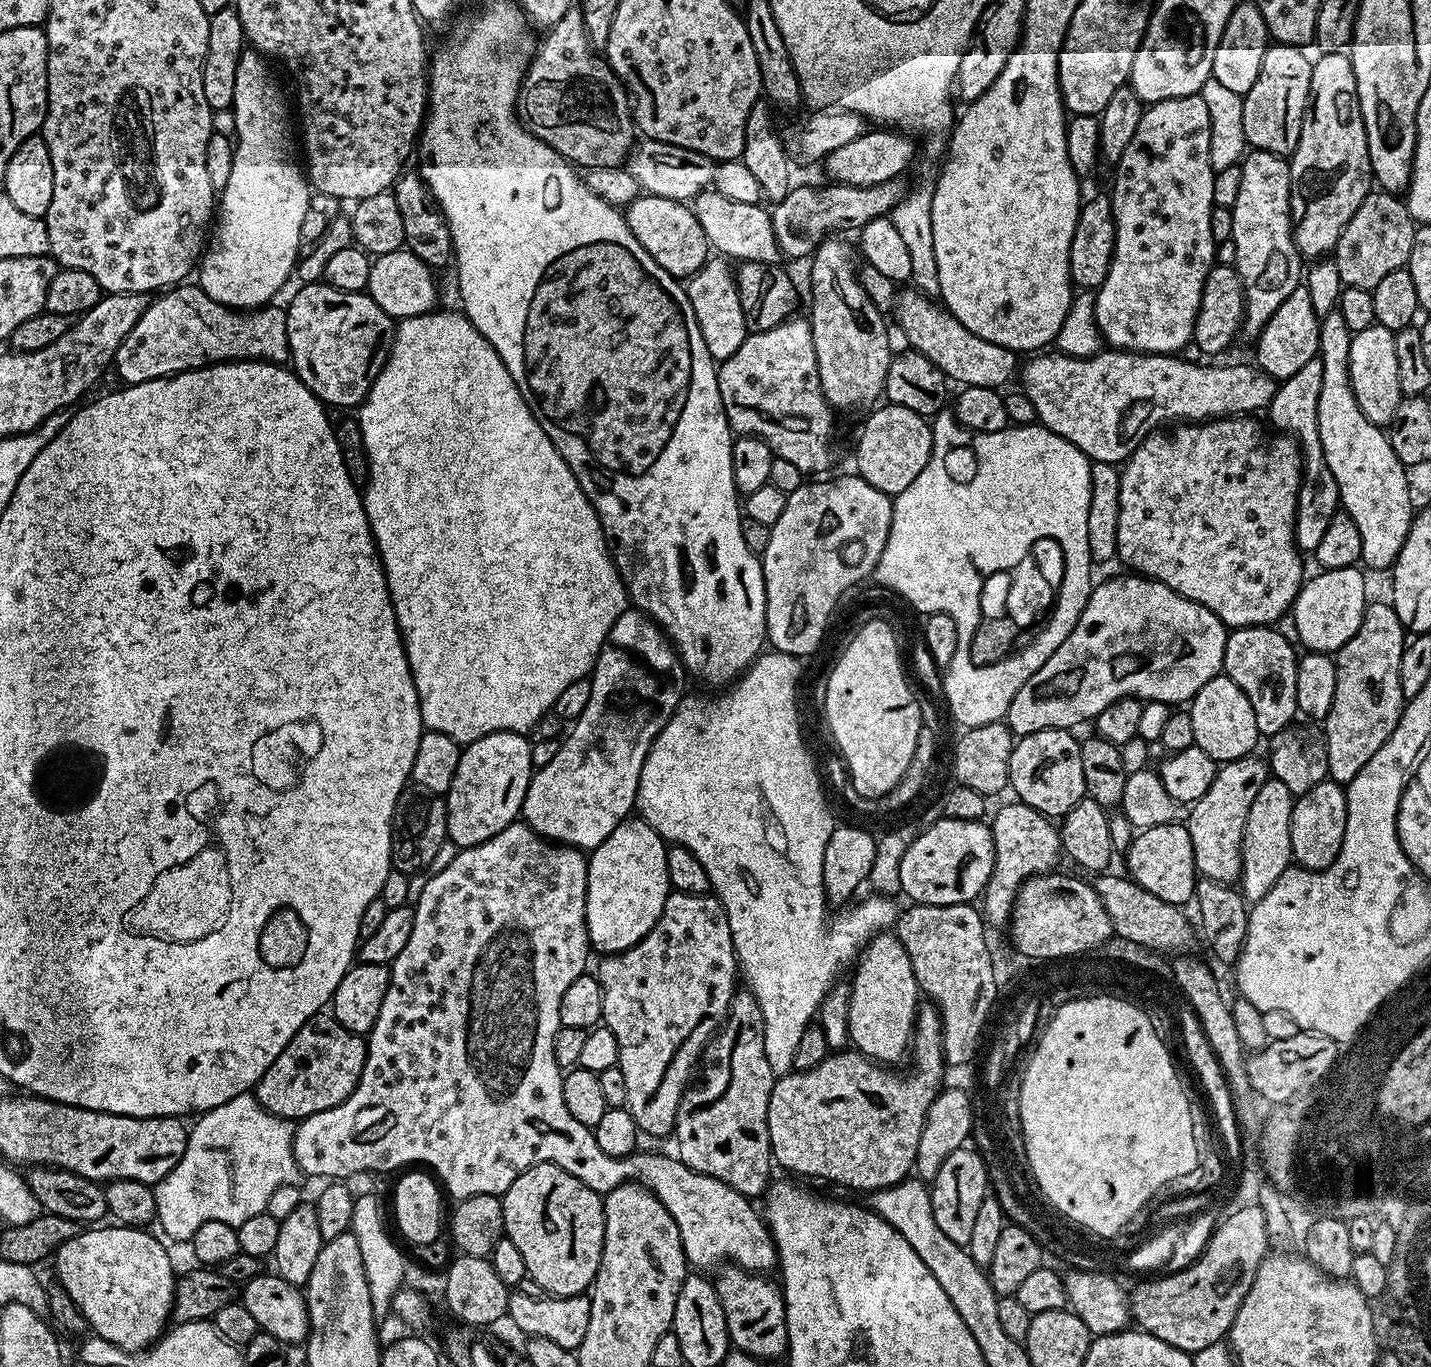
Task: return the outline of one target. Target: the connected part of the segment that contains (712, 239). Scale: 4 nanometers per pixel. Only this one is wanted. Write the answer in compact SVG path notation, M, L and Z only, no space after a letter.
M709 190L699 192L696 199L691 201L690 207L698 218L698 226L702 226L702 234L706 234L709 245L729 261L775 264L781 259L780 247L774 238L772 214L763 203L730 202L730 198L722 198L722 194Z

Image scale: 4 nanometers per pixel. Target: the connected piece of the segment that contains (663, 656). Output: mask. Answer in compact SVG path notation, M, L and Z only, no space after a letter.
M626 610L618 618L618 622L614 622L614 626L610 630L610 634L598 654L596 666L590 673L590 679L592 689L590 690L590 702L586 705L586 710L582 710L582 714L571 725L572 733L569 734L568 732L567 735L563 737L558 754L554 754L553 760L546 762L546 766L542 766L533 771L532 781L526 790L526 798L524 799L522 809L523 823L529 824L539 836L543 836L545 840L550 840L557 844L566 844L570 848L579 848L581 850L597 848L599 844L617 828L625 817L633 811L636 803L638 782L642 774L642 766L646 762L646 754L650 750L654 738L664 729L666 722L675 714L676 707L680 705L682 699L682 693L680 693L680 691L684 688L686 673L679 656L676 655L676 649L673 648L671 640L664 635L663 628L661 628L656 621L649 620L648 617L639 610Z

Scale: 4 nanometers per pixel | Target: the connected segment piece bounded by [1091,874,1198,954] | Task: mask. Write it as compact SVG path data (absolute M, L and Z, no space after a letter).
M1097 875L1091 885L1098 898L1102 898L1102 906L1106 906L1106 912L1110 914L1115 935L1130 942L1138 942L1138 946L1146 946L1161 954L1188 954L1193 951L1196 940L1198 944L1198 932L1193 921L1192 924L1188 921L1183 907L1162 902L1162 898L1154 898L1150 890L1142 890L1142 886L1135 884L1127 875L1108 875Z

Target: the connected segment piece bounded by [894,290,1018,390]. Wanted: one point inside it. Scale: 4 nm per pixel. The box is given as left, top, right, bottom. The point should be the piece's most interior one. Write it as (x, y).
(931, 329)

